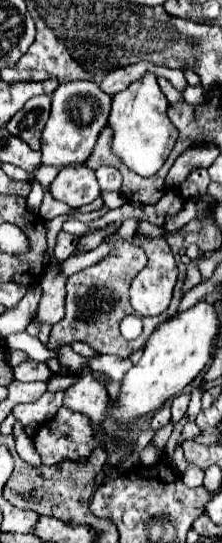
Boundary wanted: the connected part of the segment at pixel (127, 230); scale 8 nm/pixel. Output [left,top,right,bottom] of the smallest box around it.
[105,221,137,239]

